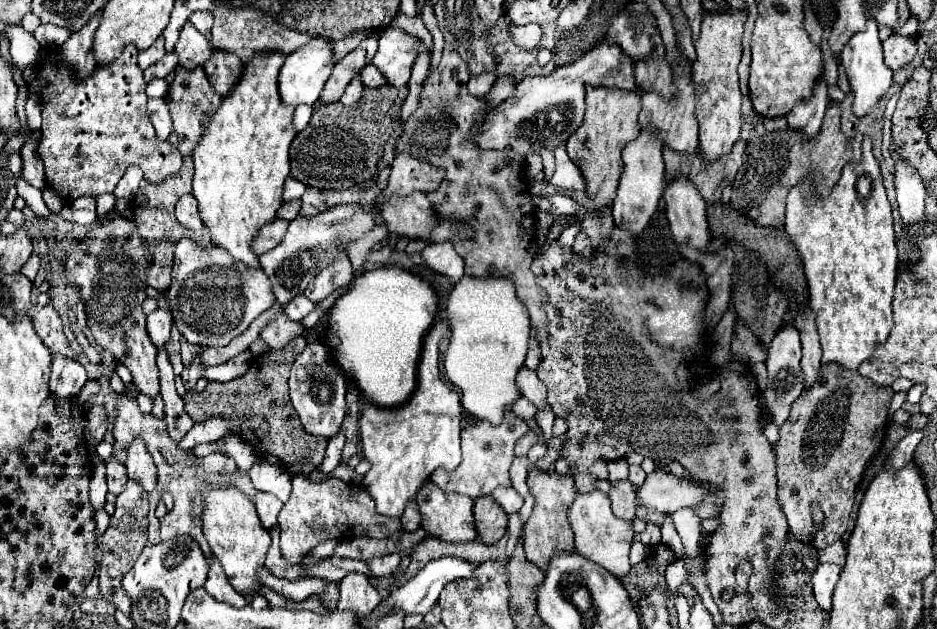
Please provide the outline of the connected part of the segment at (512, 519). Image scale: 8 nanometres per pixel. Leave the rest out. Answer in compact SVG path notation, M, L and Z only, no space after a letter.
M515 513L509 516L508 529L507 529L509 533L509 539L507 541L507 547L506 547L507 551L506 555L508 559L512 557L513 552L515 550L515 546L520 536L521 526L522 523L519 517L519 513Z

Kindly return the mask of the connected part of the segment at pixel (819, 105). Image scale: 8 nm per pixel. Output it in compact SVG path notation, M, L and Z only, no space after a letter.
M819 79L811 99L795 103L795 107L787 113L785 119L789 127L795 131L801 131L809 141L815 139L817 133L821 131L823 115L825 115L825 109L829 107L829 101L831 99L827 95L827 85L823 79Z

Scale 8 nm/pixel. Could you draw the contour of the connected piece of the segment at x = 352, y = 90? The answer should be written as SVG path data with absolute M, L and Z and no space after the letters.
M359 71L359 73L355 73L355 77L352 78L345 93L343 93L343 97L341 97L339 101L345 106L356 108L357 101L359 101L359 97L361 97L361 89L363 89L363 83L361 83L361 71Z

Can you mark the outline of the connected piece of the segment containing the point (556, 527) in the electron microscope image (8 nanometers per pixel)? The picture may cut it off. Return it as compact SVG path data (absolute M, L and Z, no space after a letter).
M545 471L531 473L527 479L527 485L529 485L531 493L535 495L535 507L525 525L523 547L525 547L527 559L531 559L531 563L535 563L541 571L545 571L551 555L555 555L557 551L573 551L573 531L567 521L567 511L569 511L571 503L575 501L577 489L575 489L573 479L559 475L559 473L549 473L549 471L547 473Z

